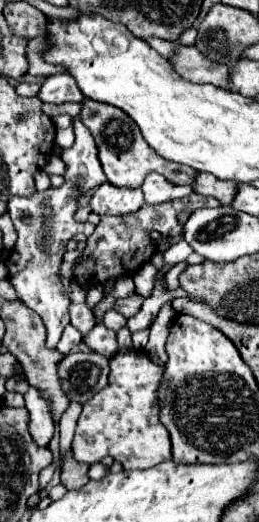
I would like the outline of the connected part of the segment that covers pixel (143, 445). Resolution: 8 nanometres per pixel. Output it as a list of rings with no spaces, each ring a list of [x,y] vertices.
[[[131,349],[127,353],[115,353],[111,357],[109,385],[83,405],[83,411],[77,419],[77,429],[75,429],[73,447],[71,447],[73,459],[79,463],[93,465],[93,463],[99,463],[105,455],[111,455],[117,463],[123,465],[125,471],[149,469],[157,463],[169,461],[171,459],[171,441],[169,441],[167,429],[159,421],[159,405],[157,405],[157,397],[155,397],[155,389],[161,383],[161,375],[163,375],[163,367],[151,363],[151,359],[147,357],[145,351]]]

